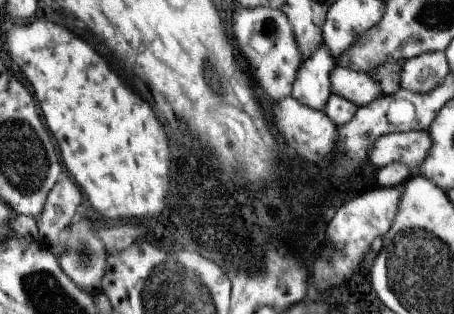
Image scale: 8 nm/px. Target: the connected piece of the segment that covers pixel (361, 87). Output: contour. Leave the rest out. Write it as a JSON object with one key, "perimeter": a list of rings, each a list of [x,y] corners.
{"perimeter":[[[336,64],[329,72],[329,88],[331,95],[339,96],[355,104],[365,106],[367,102],[379,98],[381,88],[367,73],[349,70],[343,64]]]}

